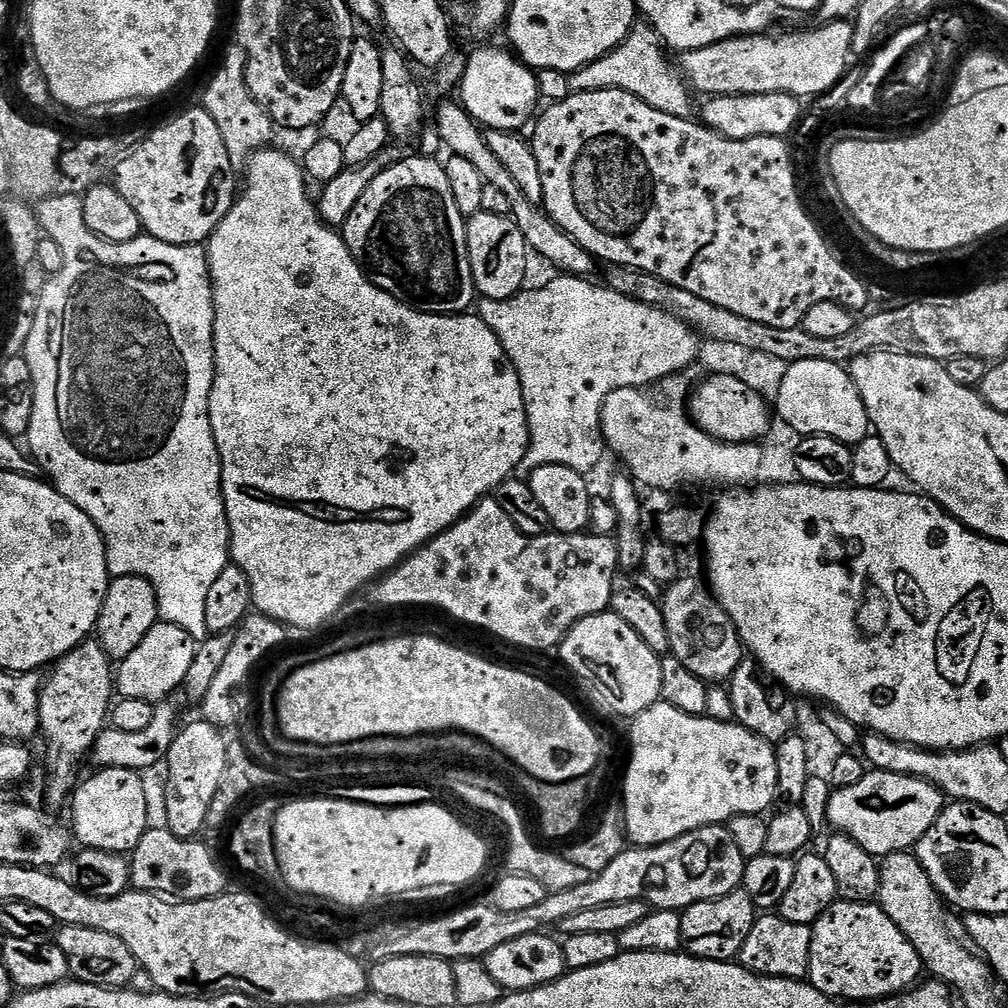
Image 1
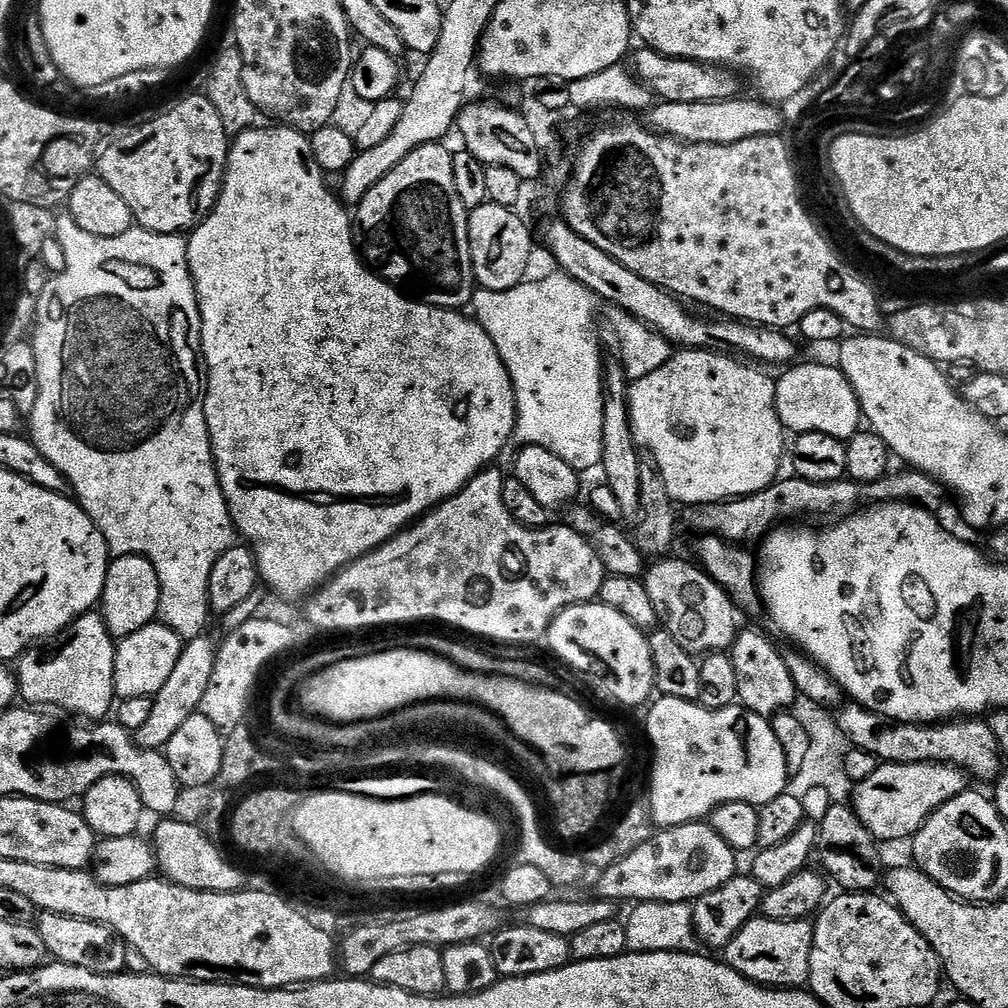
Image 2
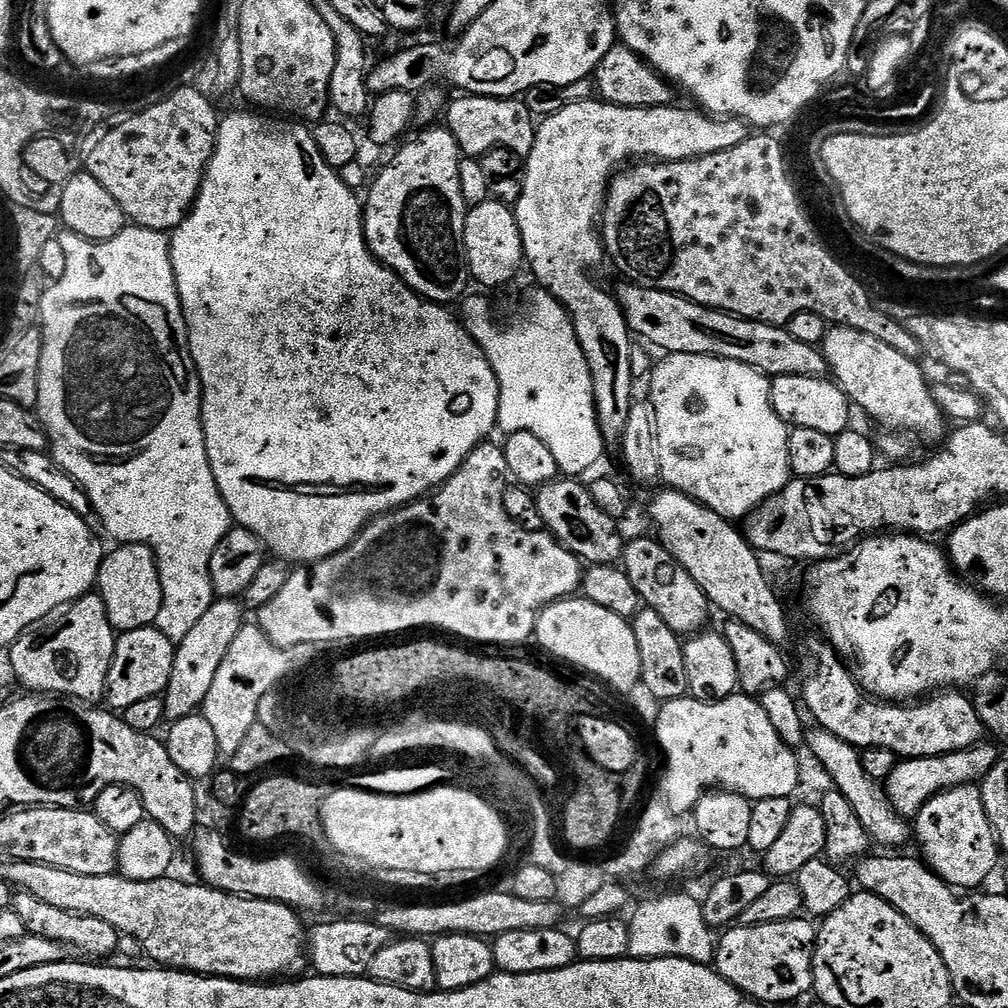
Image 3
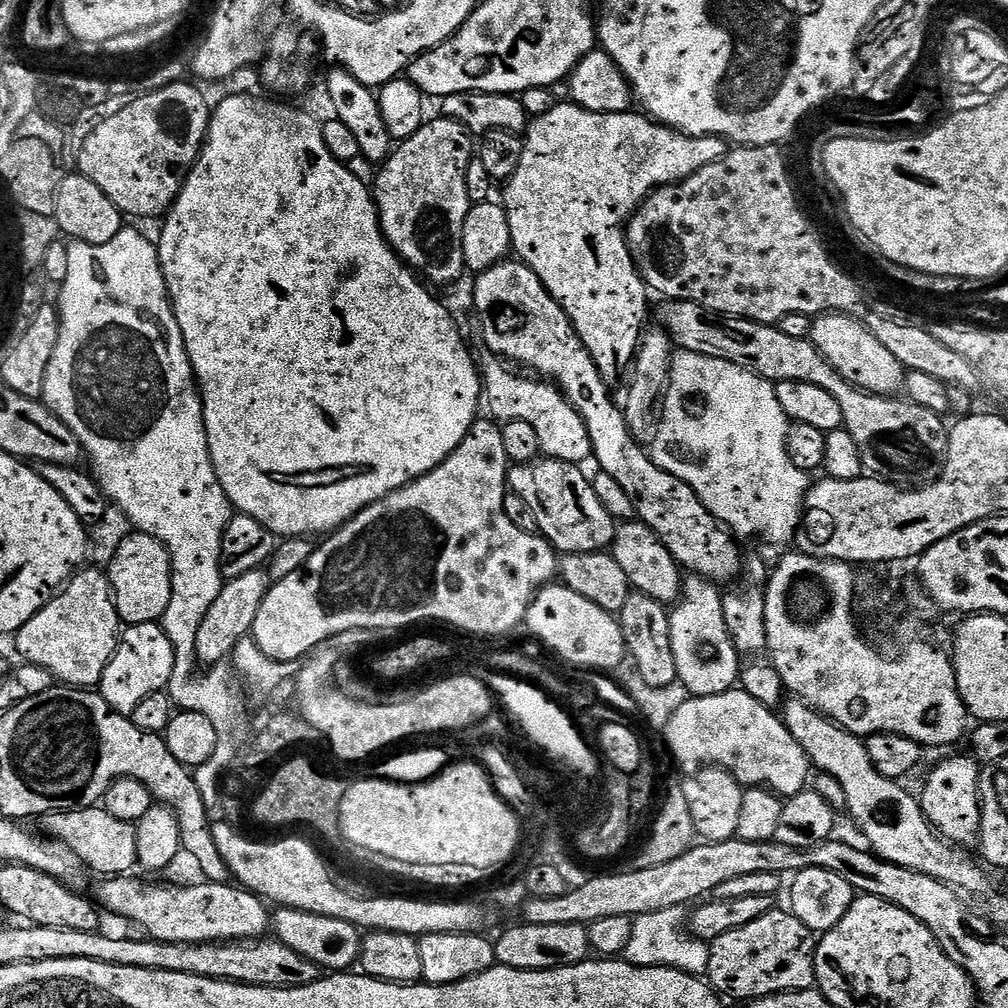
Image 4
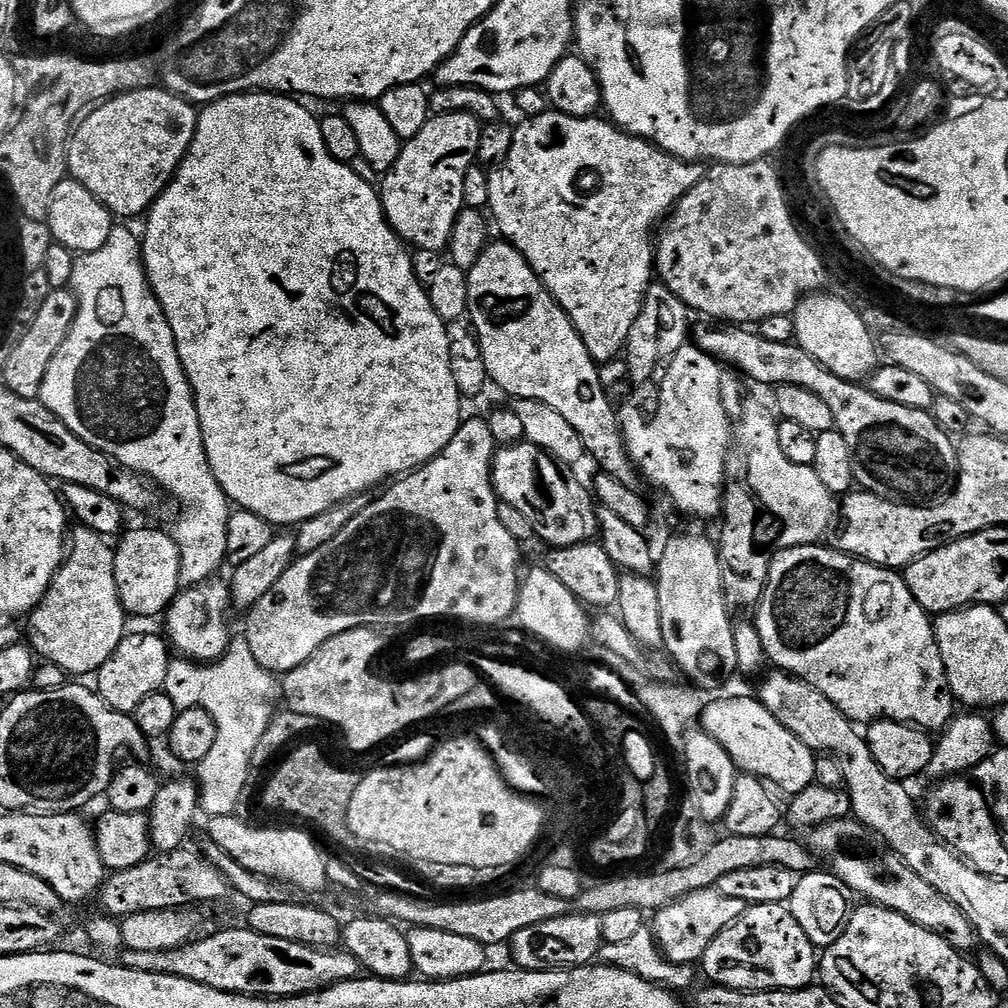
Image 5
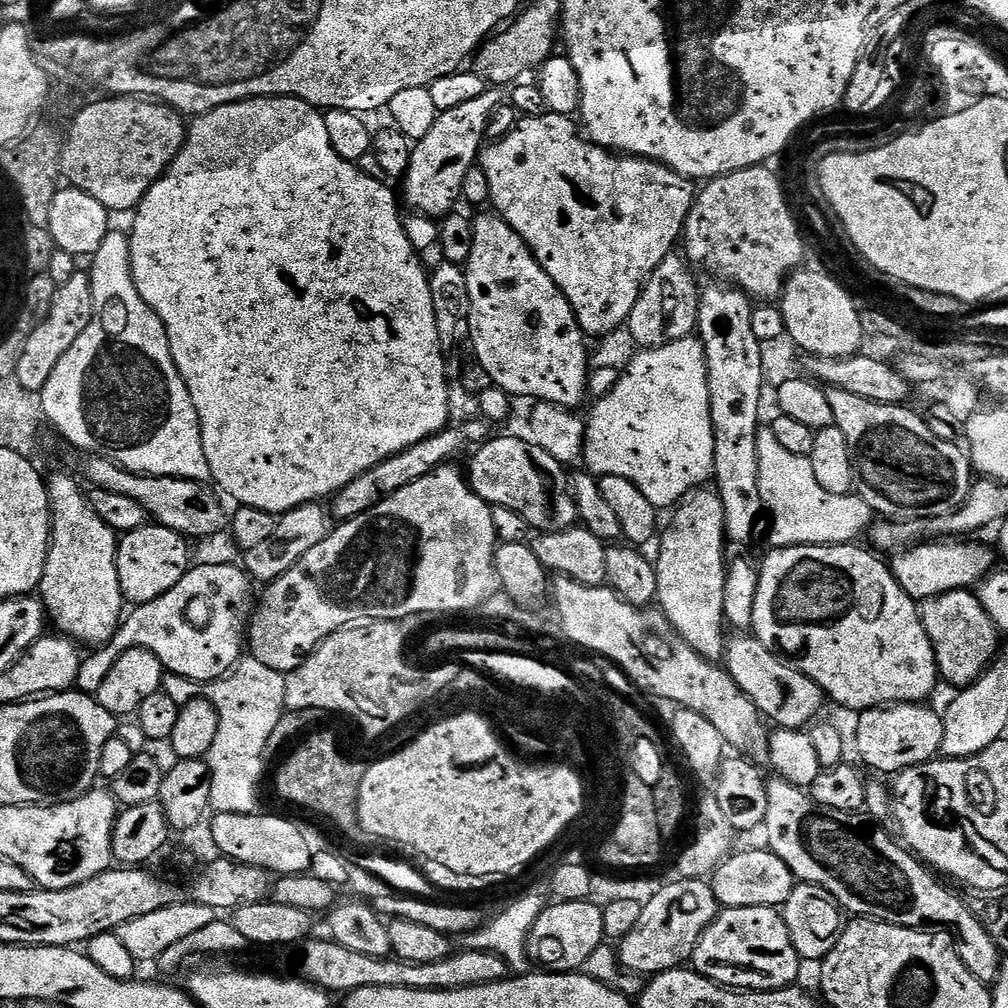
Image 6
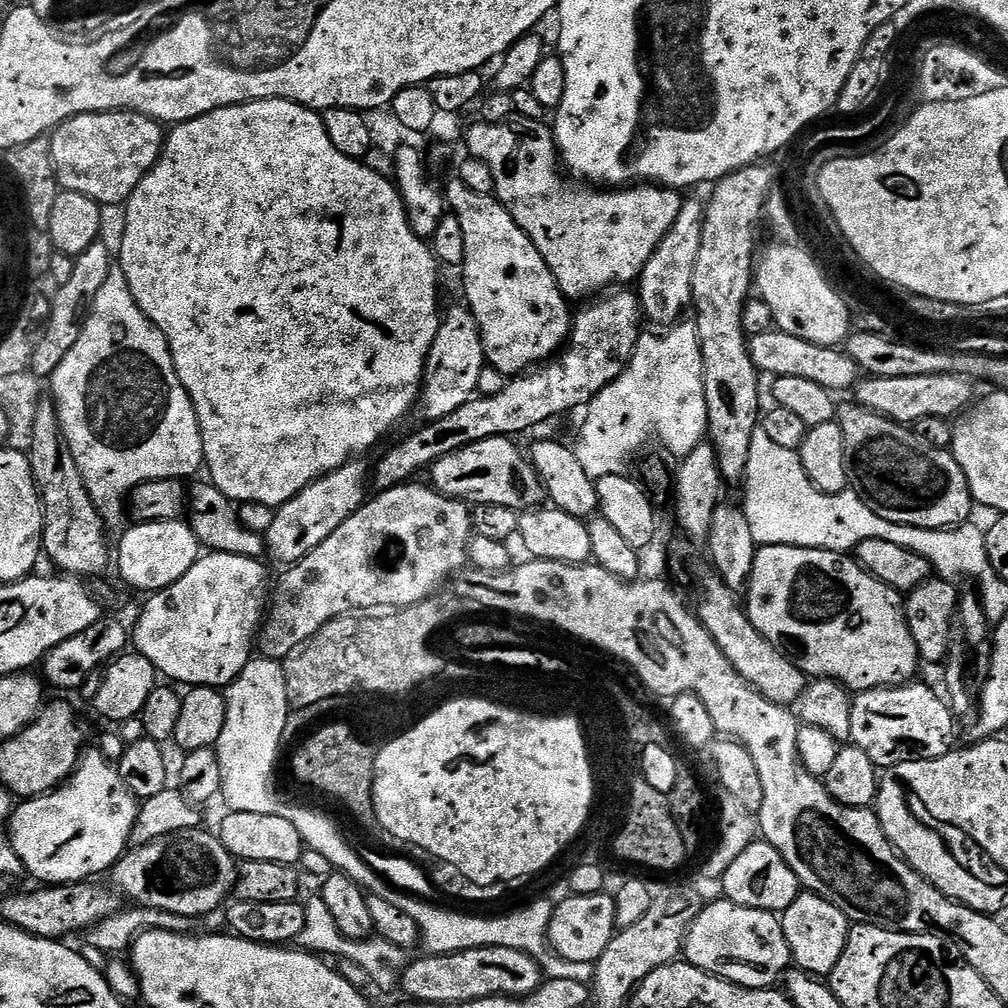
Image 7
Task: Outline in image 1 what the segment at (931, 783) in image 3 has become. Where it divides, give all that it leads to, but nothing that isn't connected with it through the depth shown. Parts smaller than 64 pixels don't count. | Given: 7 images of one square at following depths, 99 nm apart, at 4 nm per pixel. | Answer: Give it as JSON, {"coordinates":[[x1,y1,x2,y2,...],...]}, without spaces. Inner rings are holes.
{"coordinates":[[865,771,854,786,835,789,831,793,827,823,837,833,854,838,862,850,883,858,891,852,907,852,934,826,946,807,946,797,930,782,893,772]]}

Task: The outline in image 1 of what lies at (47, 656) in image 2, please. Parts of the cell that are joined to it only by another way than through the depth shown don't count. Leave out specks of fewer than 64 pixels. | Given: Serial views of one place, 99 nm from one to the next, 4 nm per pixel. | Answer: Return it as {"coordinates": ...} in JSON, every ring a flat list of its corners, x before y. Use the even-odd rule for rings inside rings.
{"coordinates":[[89,638,78,645,73,652,67,652,55,661,54,667,48,674,40,690,40,732,48,743,48,749,44,752,44,768,48,771,48,785,44,788,45,802,43,803,52,809,60,808,63,804,65,807,69,803,72,793,78,787,76,775,80,772,80,759,83,758,87,748,89,751,93,747,96,735,106,727,114,703,114,664,108,659,99,639]]}

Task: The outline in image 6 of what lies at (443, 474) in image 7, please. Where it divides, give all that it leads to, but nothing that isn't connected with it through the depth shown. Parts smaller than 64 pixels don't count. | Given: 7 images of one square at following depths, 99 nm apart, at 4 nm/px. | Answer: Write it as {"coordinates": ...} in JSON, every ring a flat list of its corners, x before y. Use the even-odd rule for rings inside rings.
{"coordinates":[[500,436,489,439,471,453,472,465,466,468,466,479,484,501,492,508,506,506,530,522,533,530,563,530,577,523,576,497,572,495,570,476,565,465,556,461,546,450,539,448,531,439,519,440,516,436]]}

